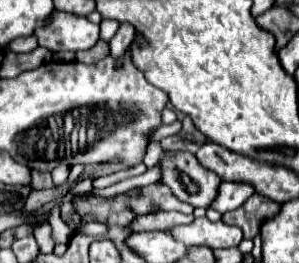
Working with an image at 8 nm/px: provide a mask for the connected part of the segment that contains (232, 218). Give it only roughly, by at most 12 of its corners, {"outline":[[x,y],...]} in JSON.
{"outline":[[253,193],[239,209],[223,215],[245,239],[259,233],[263,217],[273,217],[279,203]]}

